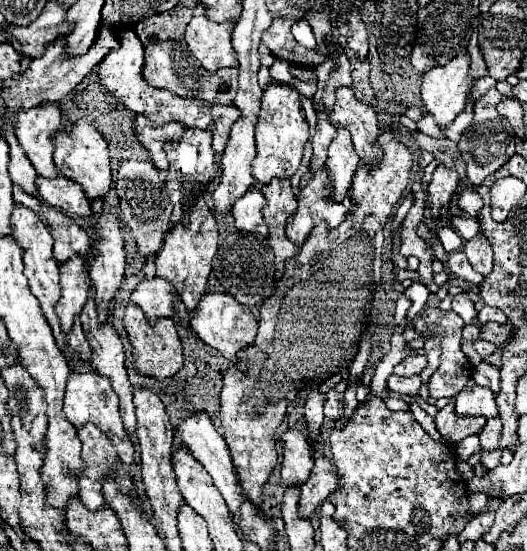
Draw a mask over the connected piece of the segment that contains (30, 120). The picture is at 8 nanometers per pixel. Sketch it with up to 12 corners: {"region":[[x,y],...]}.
{"region":[[58,102],[16,114],[18,142],[36,172],[58,174],[52,134]]}

